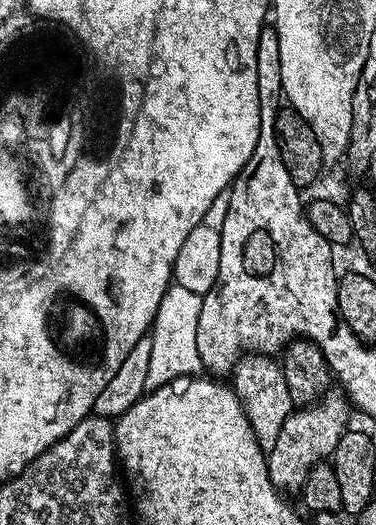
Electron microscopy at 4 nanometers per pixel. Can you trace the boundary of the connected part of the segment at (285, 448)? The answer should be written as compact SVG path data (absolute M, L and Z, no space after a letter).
M328 391L319 397L314 404L296 407L285 418L285 426L281 426L281 434L277 434L277 442L266 453L267 469L273 486L284 493L298 493L303 487L305 478L313 466L324 463L334 457L337 442L341 442L344 432L348 431L347 410L349 401L342 391Z

